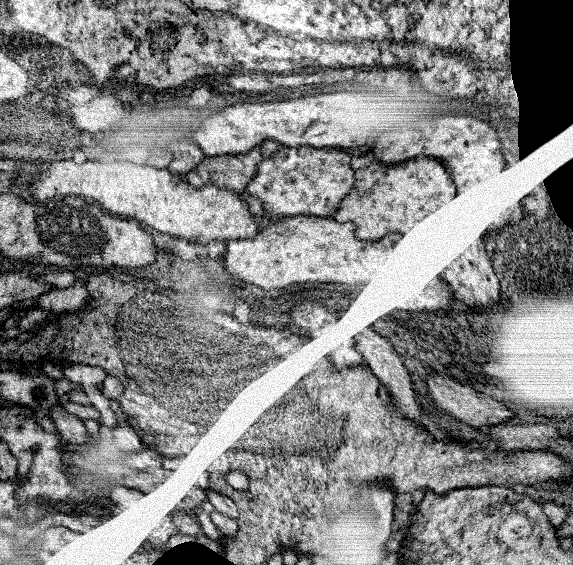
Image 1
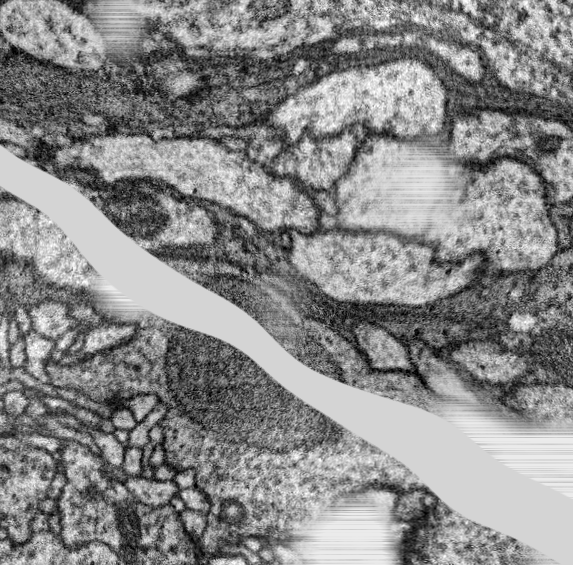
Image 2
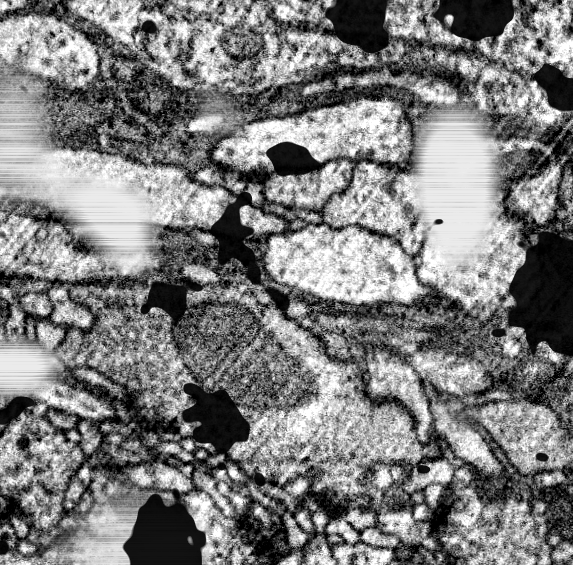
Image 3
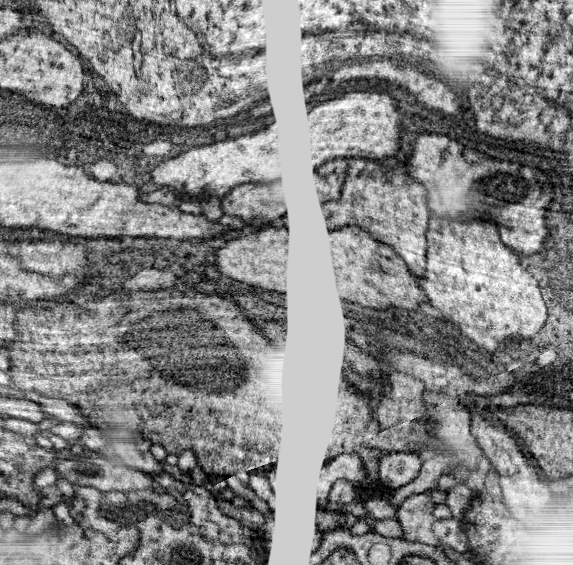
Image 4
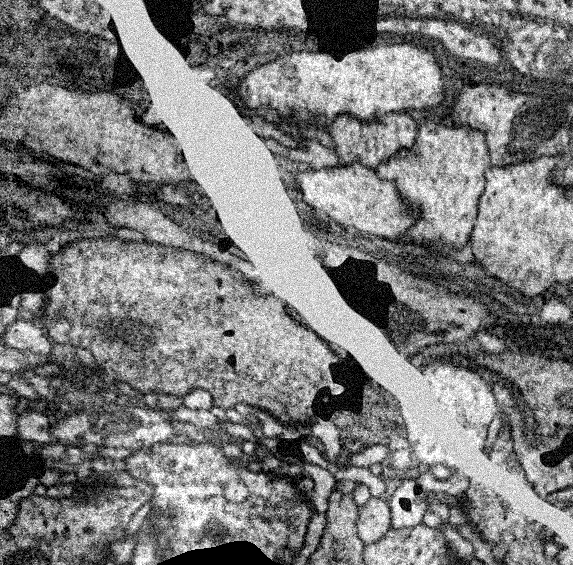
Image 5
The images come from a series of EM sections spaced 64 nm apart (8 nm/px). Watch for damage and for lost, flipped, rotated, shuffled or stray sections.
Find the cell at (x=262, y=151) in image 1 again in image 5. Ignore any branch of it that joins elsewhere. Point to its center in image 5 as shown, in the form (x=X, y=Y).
(x=371, y=144)

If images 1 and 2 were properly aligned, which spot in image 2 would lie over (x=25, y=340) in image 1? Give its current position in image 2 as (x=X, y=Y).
(x=81, y=373)

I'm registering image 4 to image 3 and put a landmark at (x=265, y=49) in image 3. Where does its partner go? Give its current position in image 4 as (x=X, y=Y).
(x=212, y=82)

